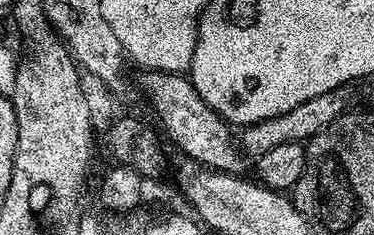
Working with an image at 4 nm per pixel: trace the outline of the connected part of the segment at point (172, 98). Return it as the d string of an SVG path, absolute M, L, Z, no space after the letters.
M145 70L142 73L141 90L145 93L147 101L153 105L162 124L165 125L163 134L169 138L182 151L184 157L192 158L202 166L218 170L224 174L244 175L247 155L241 149L238 139L228 122L221 118L211 107L195 92L193 83L185 74L168 74L158 70Z

